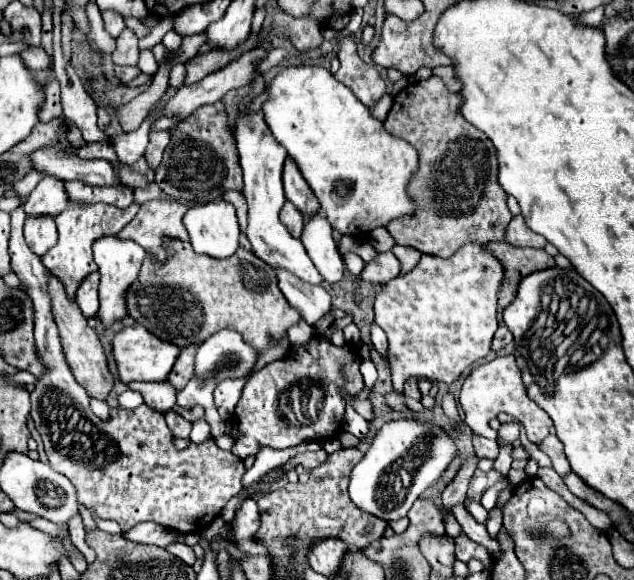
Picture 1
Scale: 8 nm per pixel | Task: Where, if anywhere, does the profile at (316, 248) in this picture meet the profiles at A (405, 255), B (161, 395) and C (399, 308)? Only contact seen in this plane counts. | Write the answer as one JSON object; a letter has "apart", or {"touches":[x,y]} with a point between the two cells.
{"A":"apart","B":"apart","C":"apart"}

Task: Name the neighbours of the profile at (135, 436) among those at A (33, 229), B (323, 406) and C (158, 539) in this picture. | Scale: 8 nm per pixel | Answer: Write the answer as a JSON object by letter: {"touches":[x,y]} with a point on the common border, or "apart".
{"A":{"touches":[27,243]},"B":{"touches":[235,455]},"C":{"touches":[157,524]}}

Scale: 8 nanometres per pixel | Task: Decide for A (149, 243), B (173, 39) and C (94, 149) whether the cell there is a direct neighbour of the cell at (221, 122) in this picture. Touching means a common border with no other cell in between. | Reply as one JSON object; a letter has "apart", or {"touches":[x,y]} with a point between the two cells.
{"A":{"touches":[171,199]},"B":"apart","C":"apart"}

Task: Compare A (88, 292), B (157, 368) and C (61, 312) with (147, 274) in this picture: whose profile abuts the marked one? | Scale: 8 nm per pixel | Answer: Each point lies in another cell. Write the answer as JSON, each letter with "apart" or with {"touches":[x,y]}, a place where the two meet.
{"A":"apart","B":{"touches":[158,336]},"C":"apart"}

